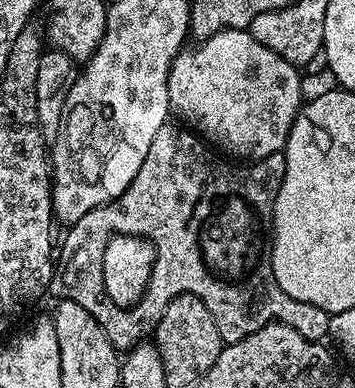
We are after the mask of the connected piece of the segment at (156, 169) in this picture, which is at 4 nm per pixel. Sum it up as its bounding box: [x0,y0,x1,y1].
[113,124,330,343]

